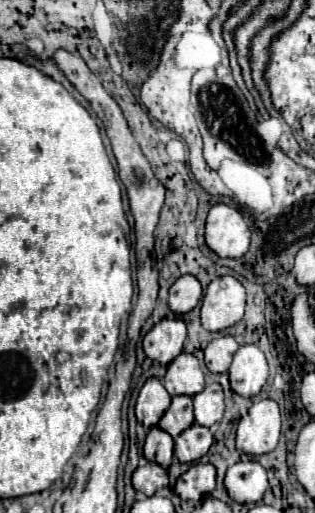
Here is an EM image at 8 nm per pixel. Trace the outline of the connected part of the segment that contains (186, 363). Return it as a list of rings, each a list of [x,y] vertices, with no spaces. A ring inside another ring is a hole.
[[[181,353],[167,365],[167,375],[163,377],[163,387],[171,397],[175,395],[197,395],[205,389],[203,371],[195,355]]]

